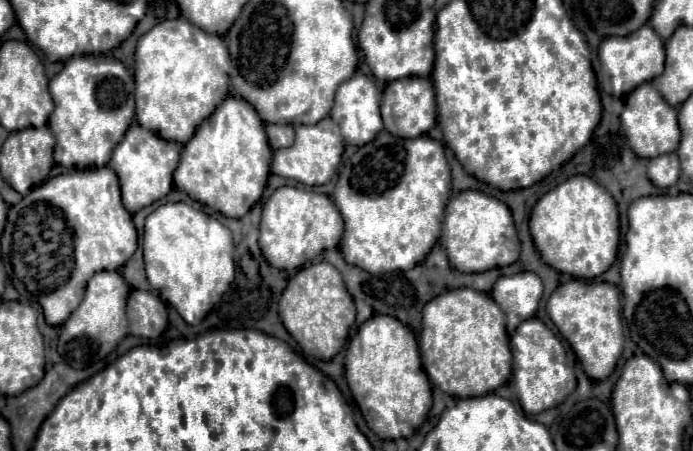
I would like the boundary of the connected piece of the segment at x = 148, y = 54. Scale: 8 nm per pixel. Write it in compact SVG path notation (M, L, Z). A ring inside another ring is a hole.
M186 17L154 25L138 39L136 45L137 122L162 139L186 143L202 119L206 119L226 97L231 69L236 71L220 35L202 31Z

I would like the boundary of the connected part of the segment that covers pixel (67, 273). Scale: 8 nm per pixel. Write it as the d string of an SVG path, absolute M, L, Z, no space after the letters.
M108 165L62 173L34 187L34 191L30 191L20 203L10 207L4 233L10 233L10 261L14 273L24 281L26 289L38 297L48 325L62 325L78 303L82 303L88 279L98 271L120 269L134 255L138 239L132 215L122 207L118 177Z

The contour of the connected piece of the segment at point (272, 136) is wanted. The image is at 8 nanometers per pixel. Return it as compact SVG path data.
M266 125L266 135L270 141L272 149L282 149L282 147L290 147L294 143L294 129L290 125Z

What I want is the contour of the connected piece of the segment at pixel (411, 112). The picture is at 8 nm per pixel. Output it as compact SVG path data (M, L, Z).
M410 77L410 79L398 79L388 83L384 89L384 99L380 105L382 121L386 131L398 137L420 137L428 133L436 123L436 103L434 103L434 87L430 79L424 77Z

